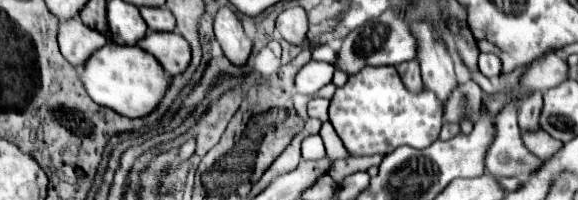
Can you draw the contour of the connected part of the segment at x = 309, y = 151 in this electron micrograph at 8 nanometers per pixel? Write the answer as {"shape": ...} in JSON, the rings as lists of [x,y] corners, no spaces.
{"shape":[[[310,135],[302,141],[302,157],[304,159],[322,159],[322,157],[326,157],[324,143],[322,143],[320,135]]]}

